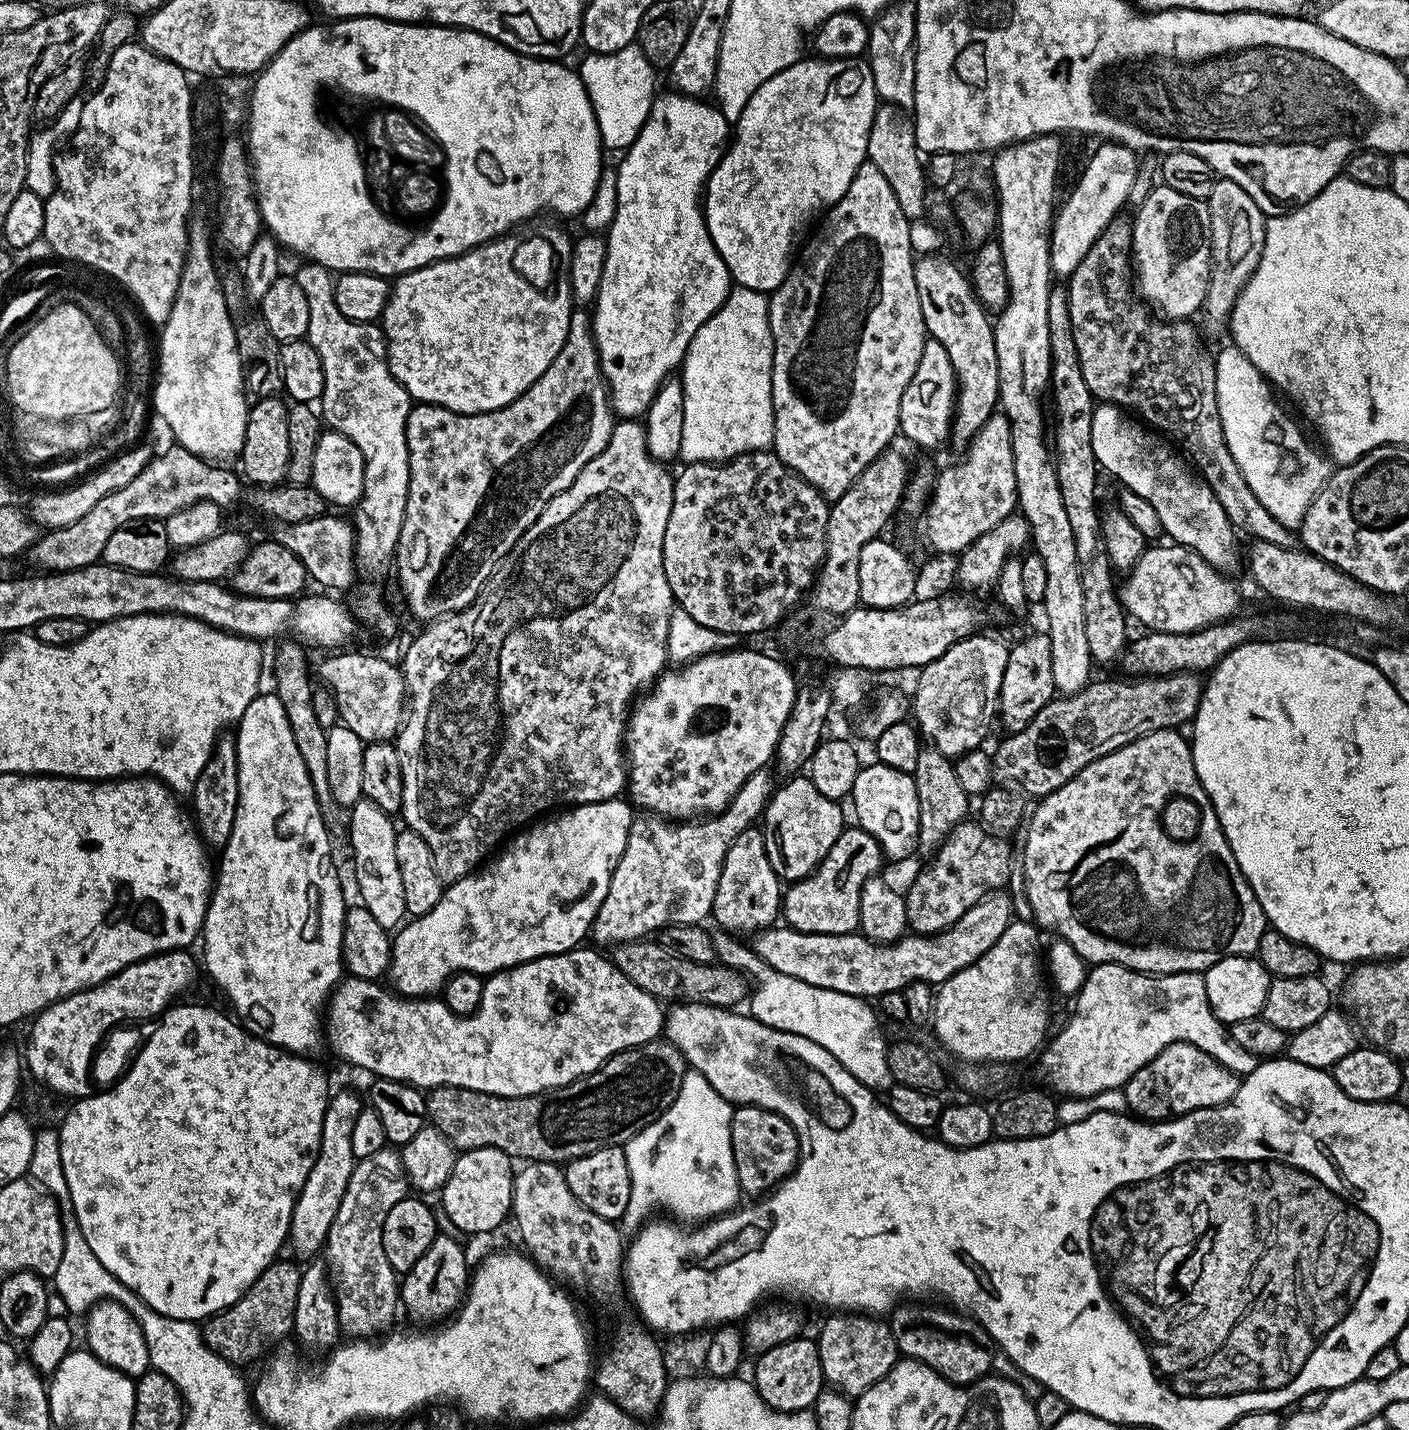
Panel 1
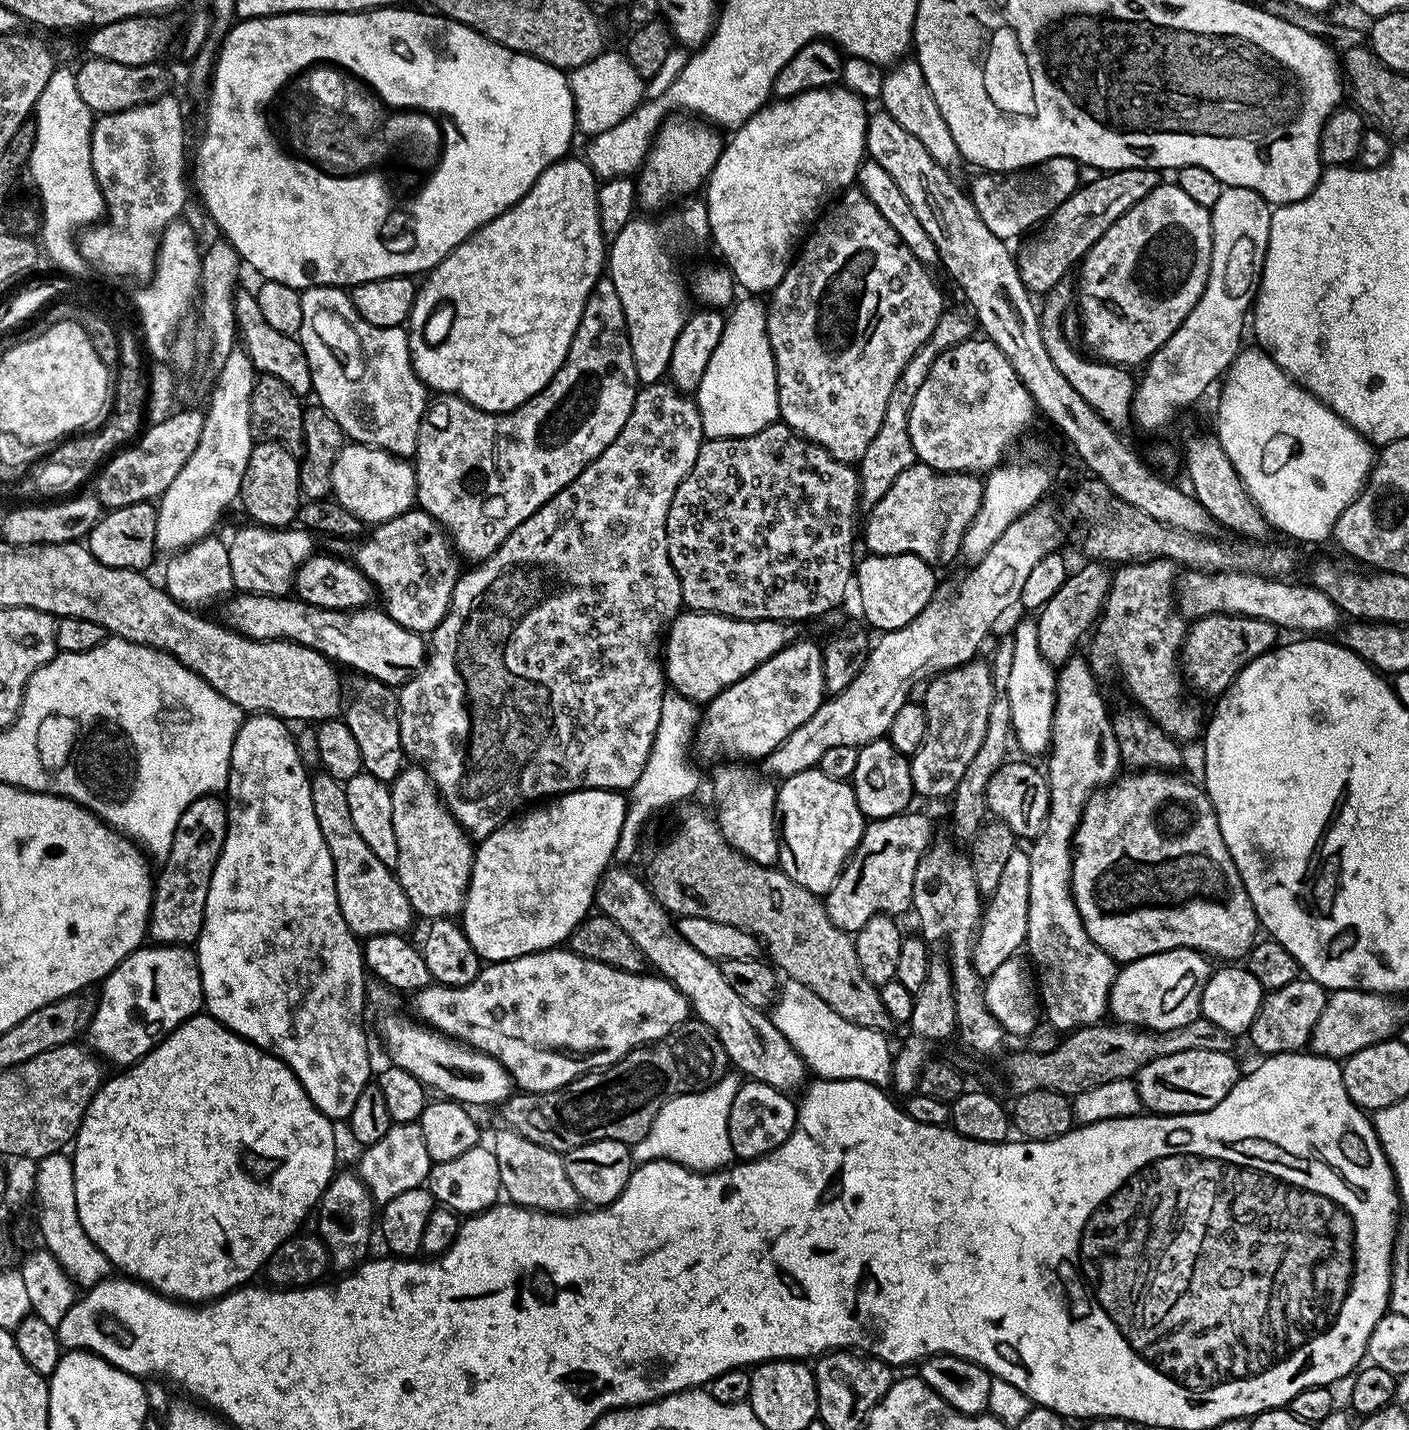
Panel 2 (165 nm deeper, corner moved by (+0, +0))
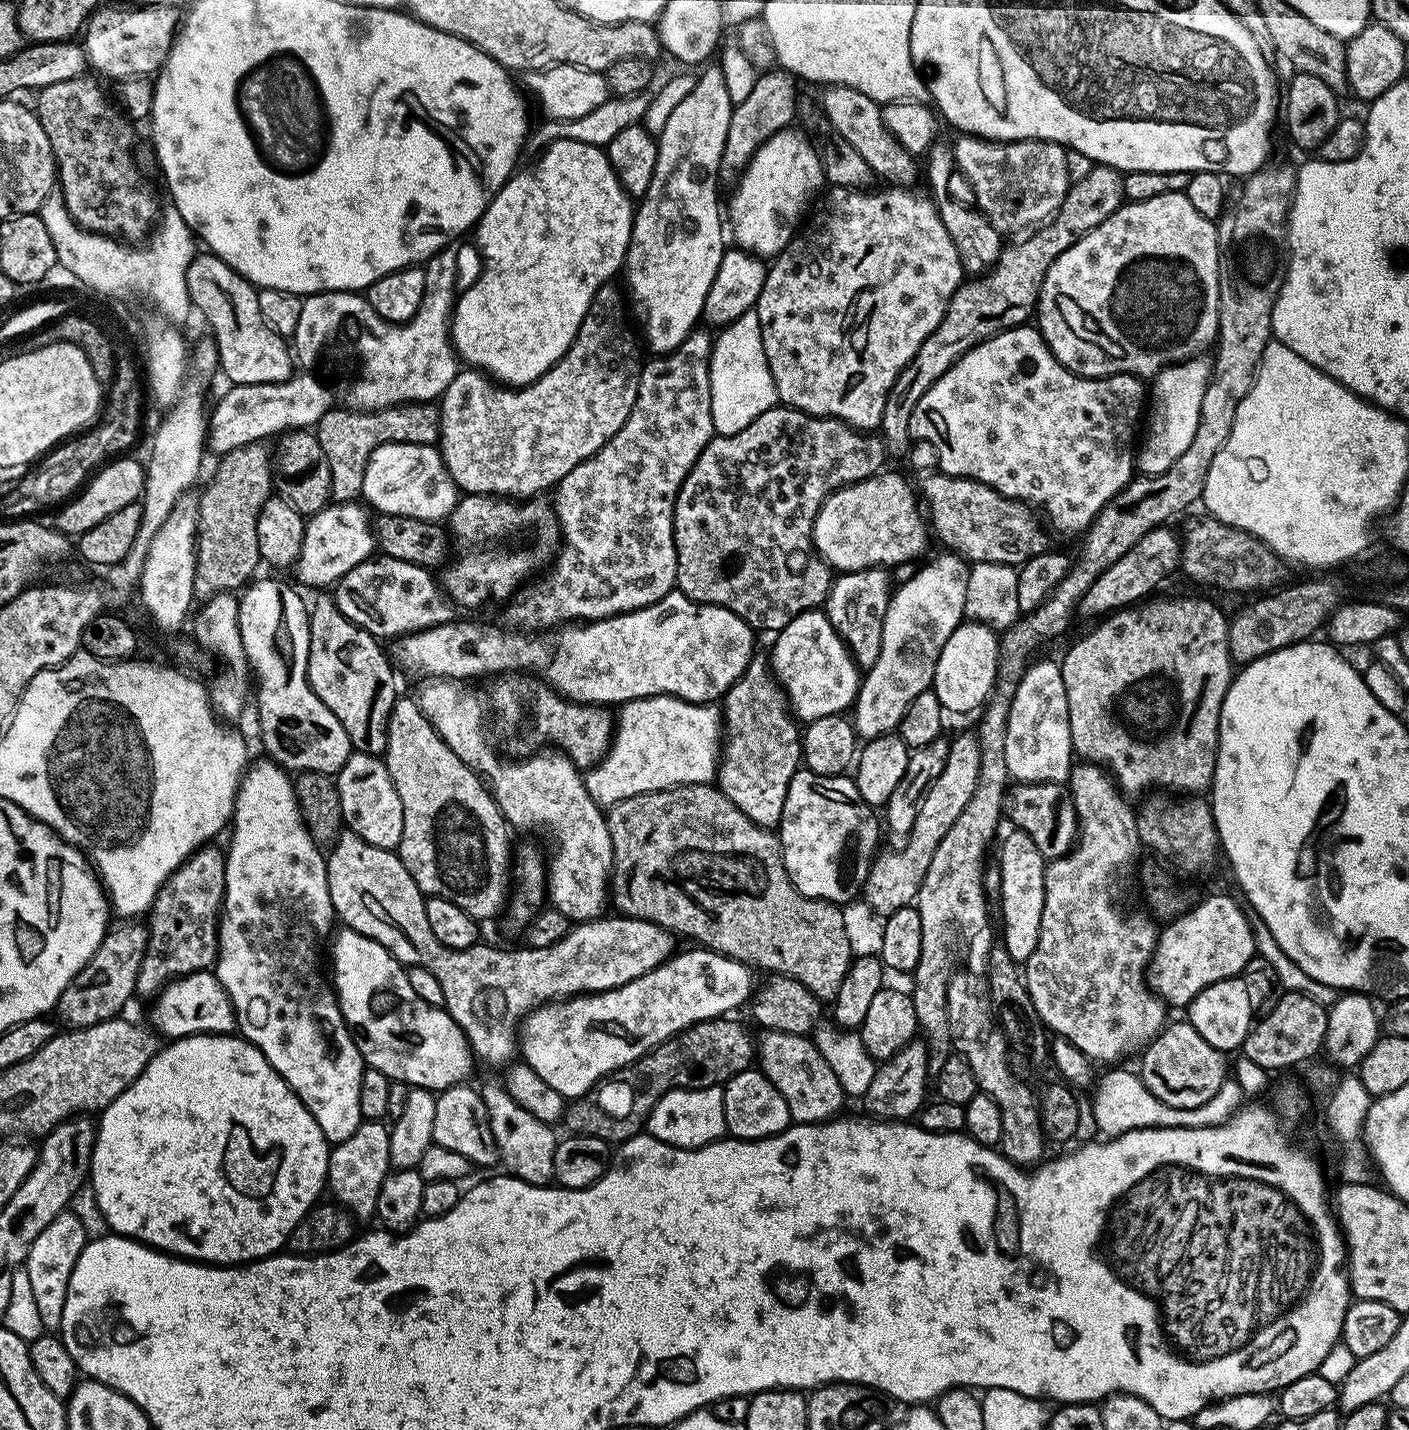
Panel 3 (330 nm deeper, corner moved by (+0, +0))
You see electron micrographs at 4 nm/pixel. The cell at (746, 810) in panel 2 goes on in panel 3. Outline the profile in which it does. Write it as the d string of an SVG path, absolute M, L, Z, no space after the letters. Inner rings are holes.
M753 655L747 670L734 682L734 686L722 697L722 751L718 765L718 787L746 818L750 818L758 826L769 830L775 829L782 818L782 810L786 806L786 790L790 786L790 778L801 767L802 753L800 741L802 728L798 723L788 702L788 695L776 673L770 667L767 655Z

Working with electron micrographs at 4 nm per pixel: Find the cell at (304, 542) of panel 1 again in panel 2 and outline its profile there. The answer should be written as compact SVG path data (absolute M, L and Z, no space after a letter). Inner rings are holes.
M409 510L375 525L360 542L361 544L356 548L356 556L354 555L354 563L364 571L365 578L371 582L378 596L384 599L383 611L387 612L390 618L394 618L398 626L406 626L406 630L421 634L432 633L448 612L454 586L462 575L461 561L454 551L448 533L430 514Z

